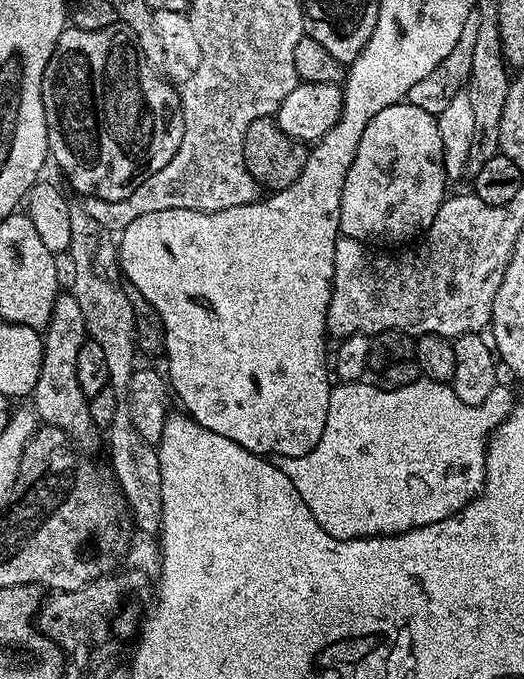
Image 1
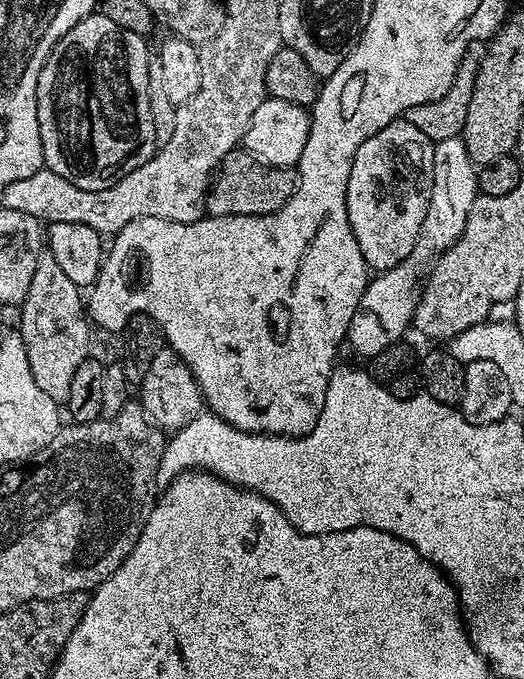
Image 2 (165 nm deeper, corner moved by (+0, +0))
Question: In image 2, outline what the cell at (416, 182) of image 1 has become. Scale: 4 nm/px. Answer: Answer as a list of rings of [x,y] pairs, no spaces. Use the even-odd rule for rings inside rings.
[[[403,118],[390,122],[382,130],[378,130],[362,146],[358,146],[358,154],[354,154],[354,162],[350,166],[350,182],[346,186],[346,210],[350,218],[350,226],[354,238],[358,238],[358,246],[362,250],[362,258],[368,263],[373,273],[379,274],[398,266],[414,250],[414,242],[418,242],[418,234],[422,230],[422,218],[426,218],[426,206],[430,206],[430,194],[434,182],[434,141],[426,138],[418,126],[410,126],[410,122]]]

